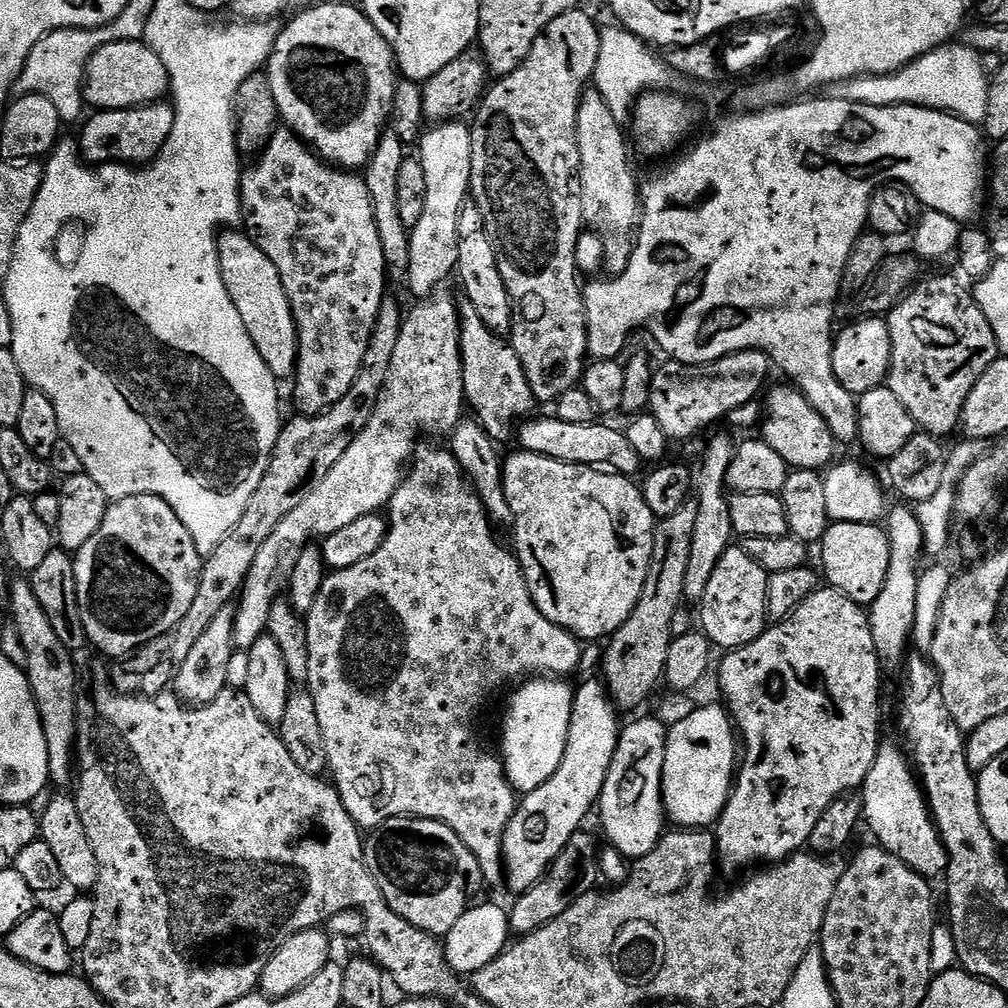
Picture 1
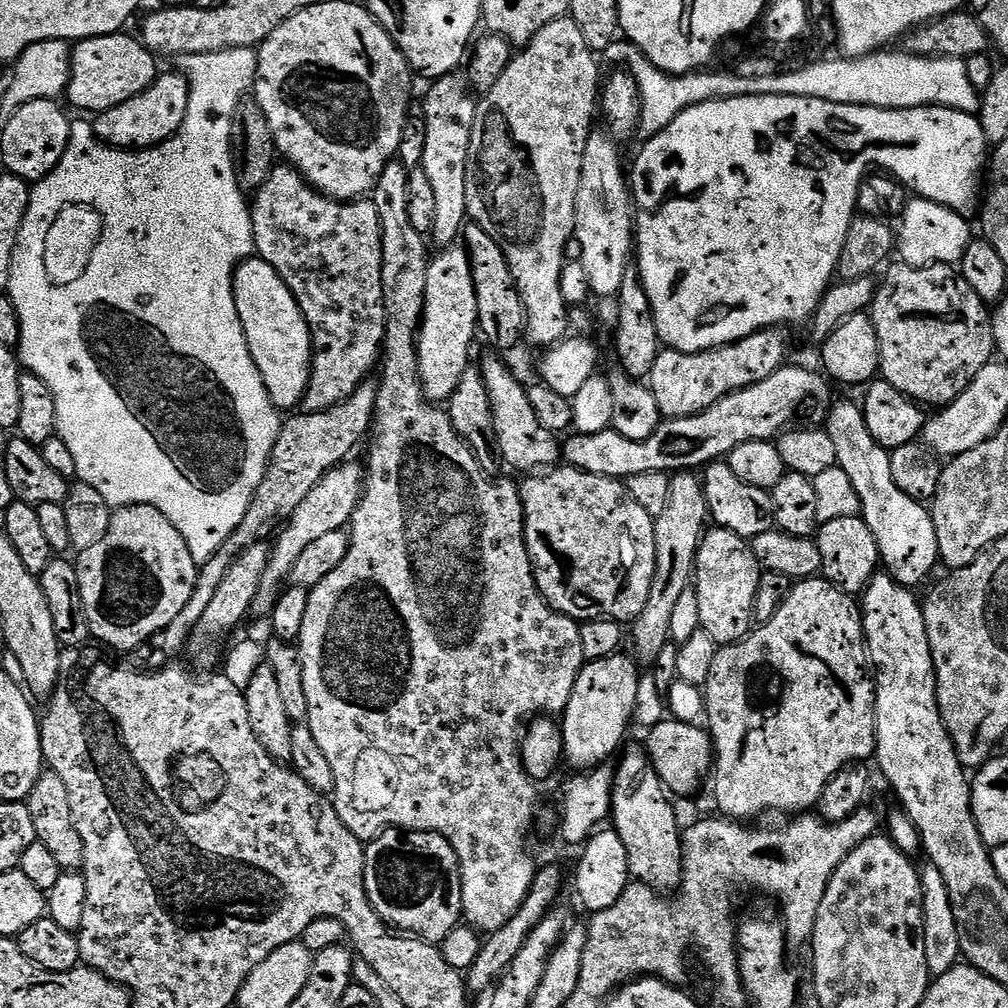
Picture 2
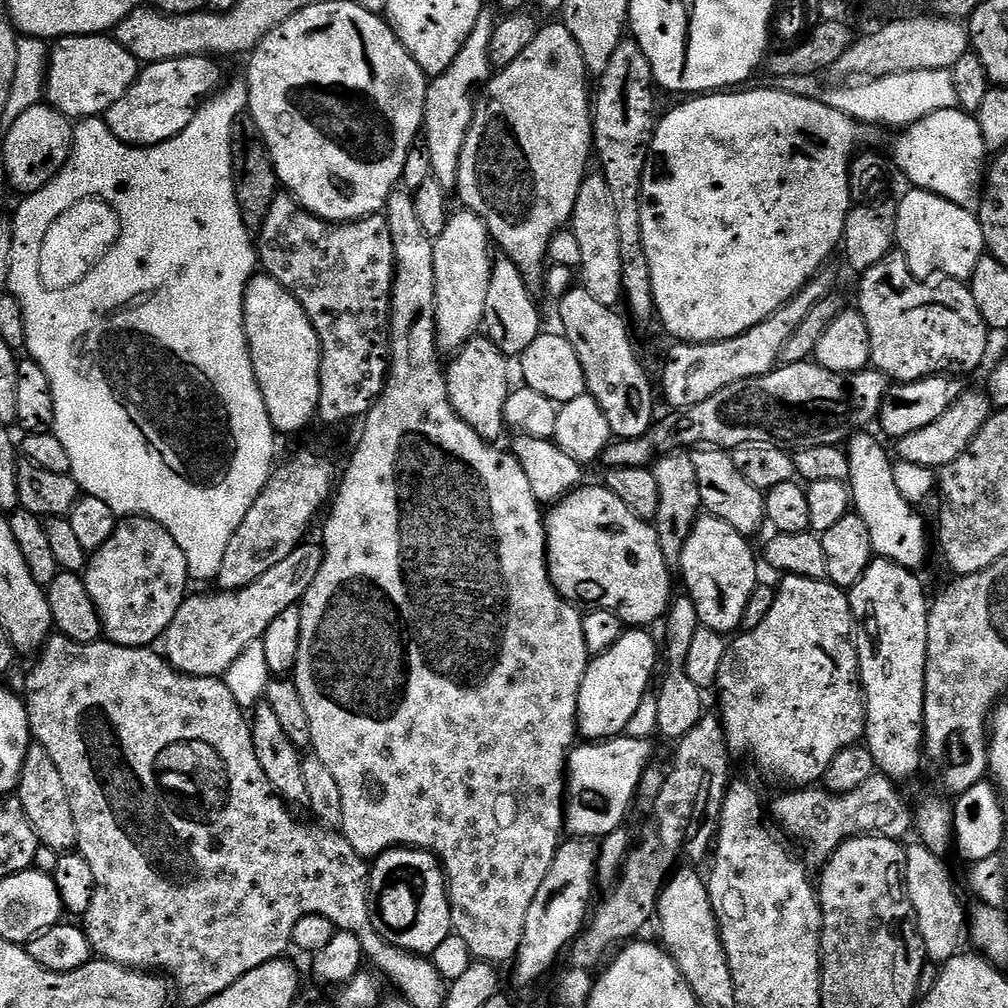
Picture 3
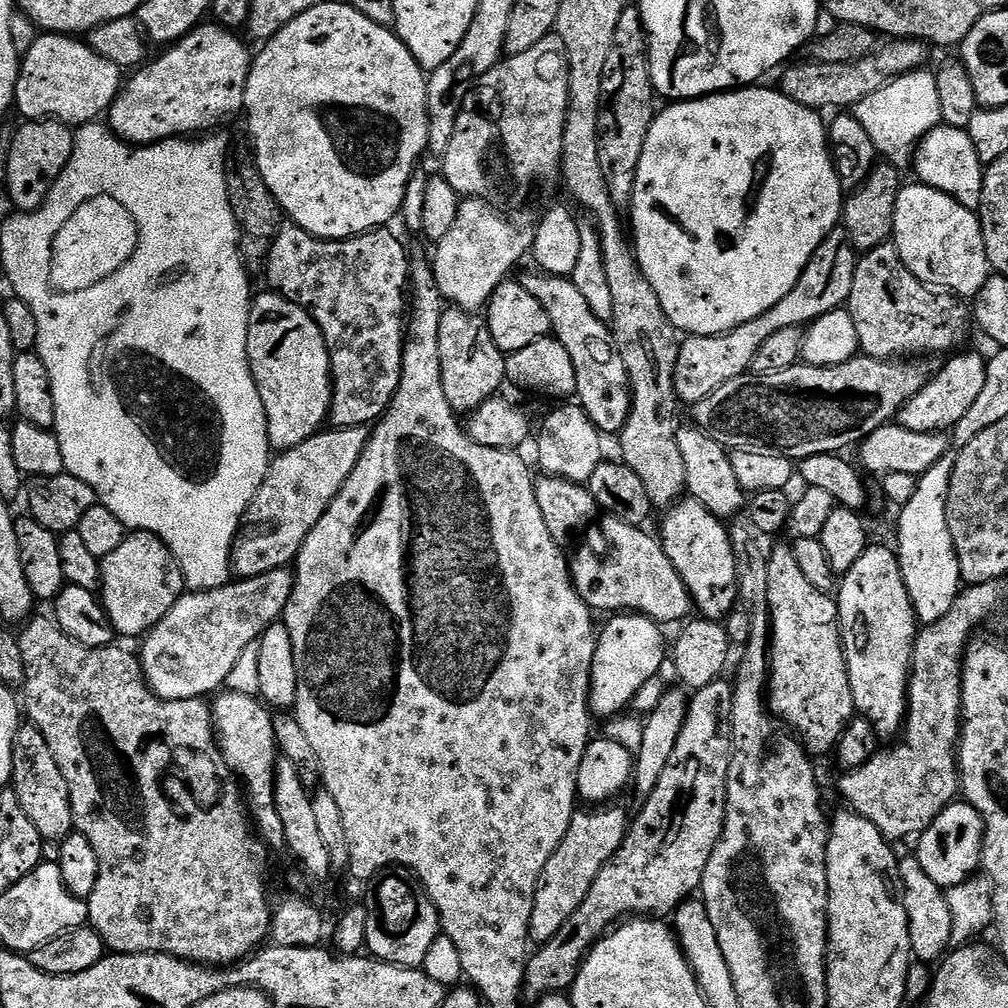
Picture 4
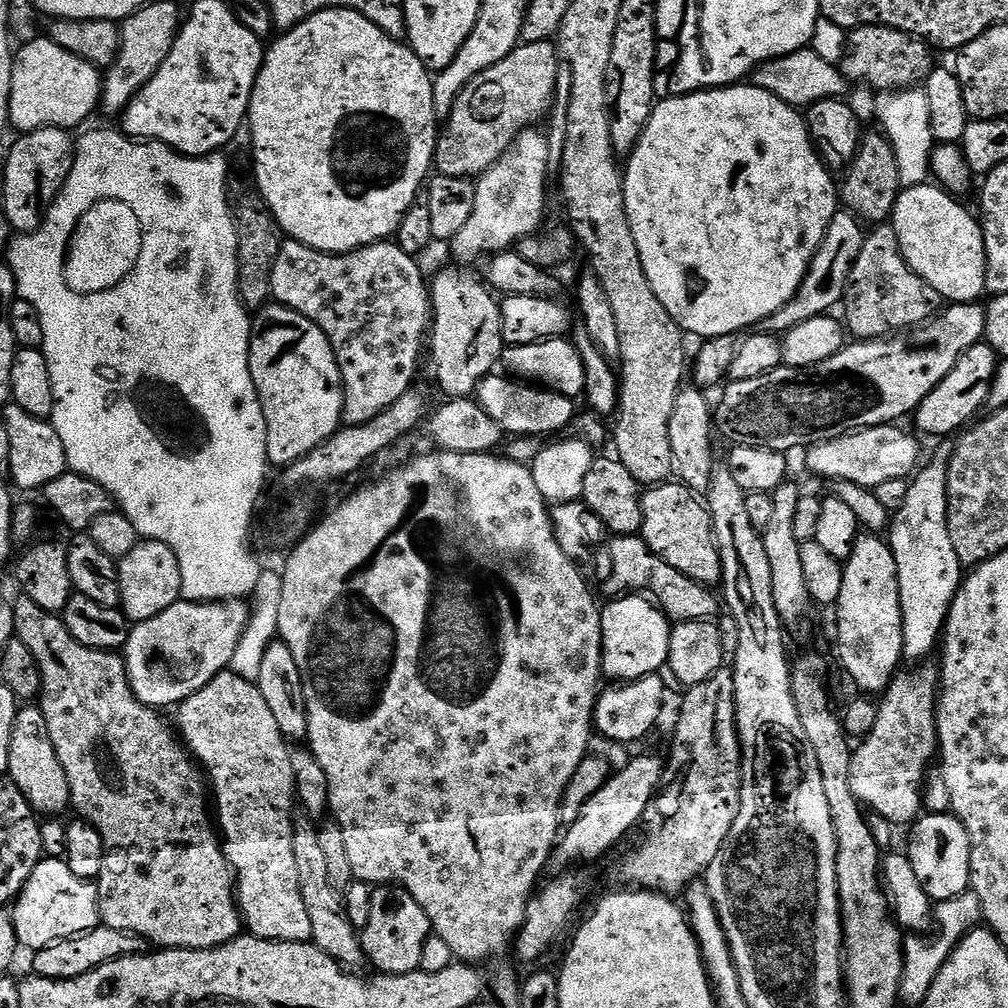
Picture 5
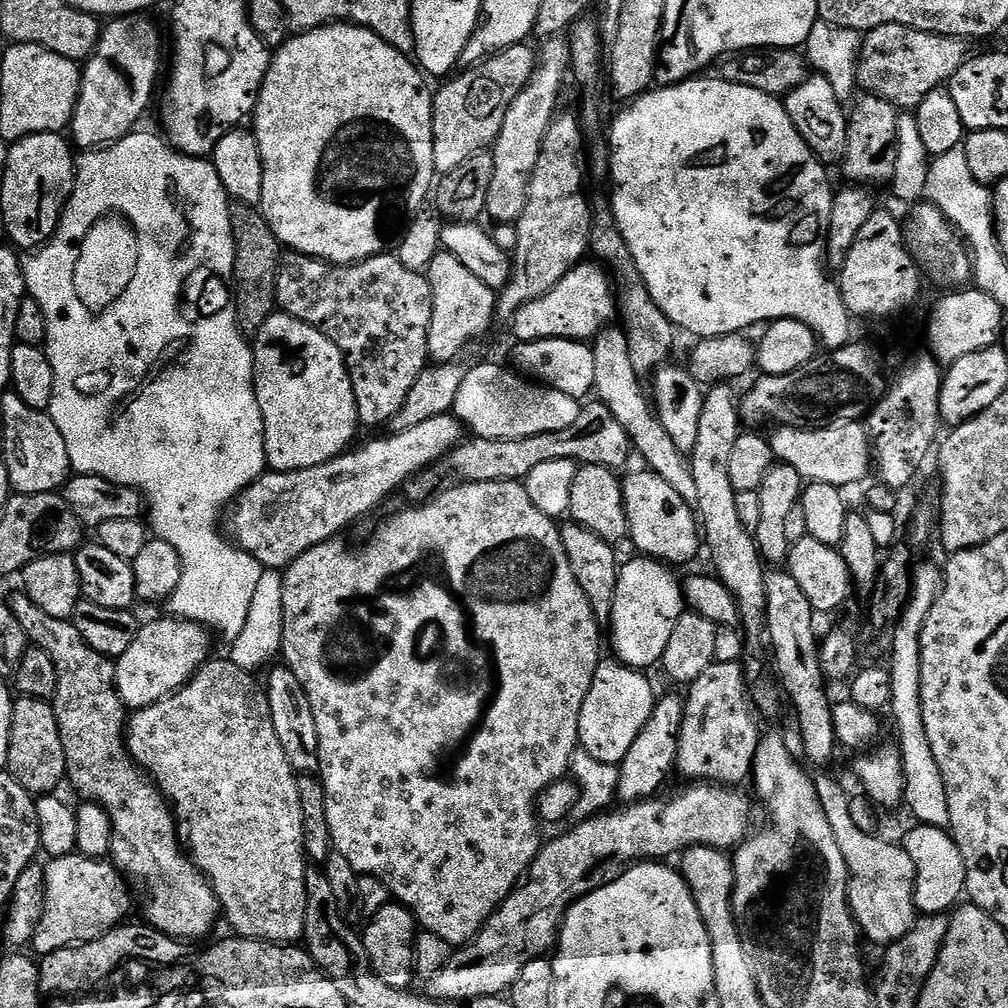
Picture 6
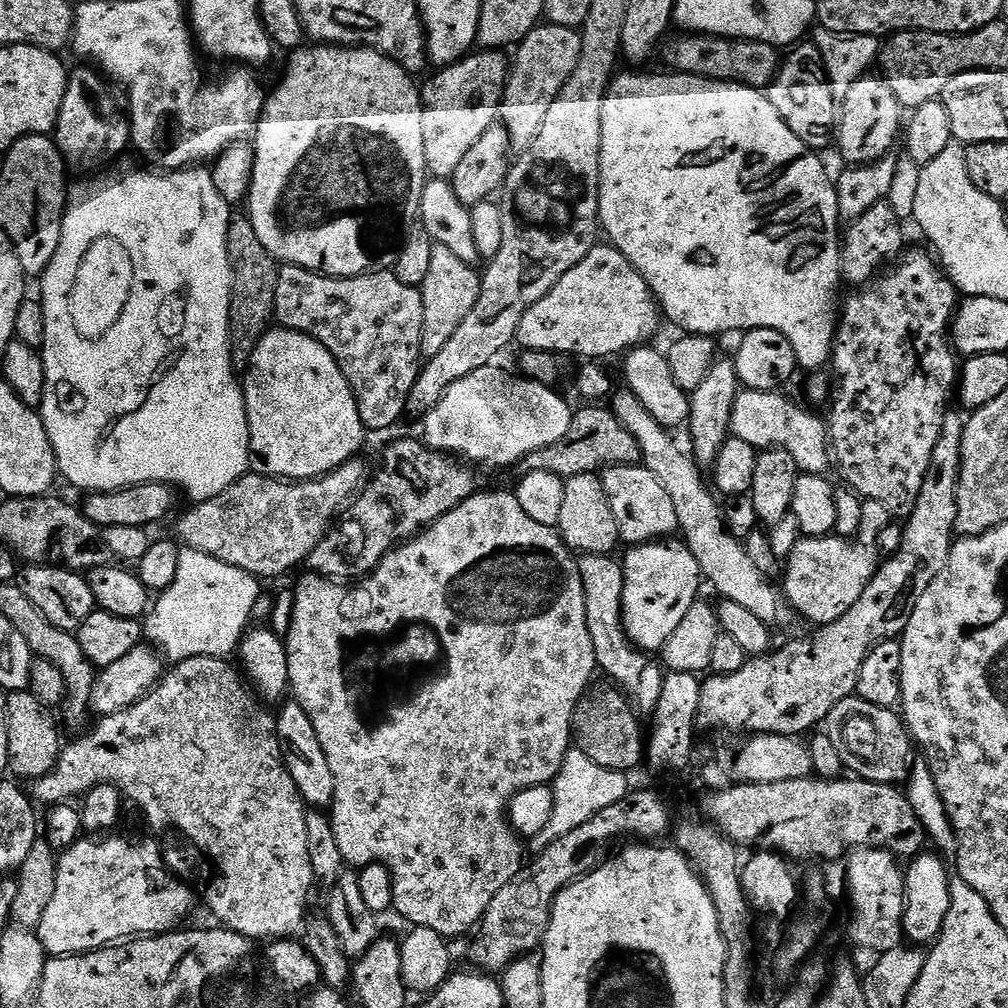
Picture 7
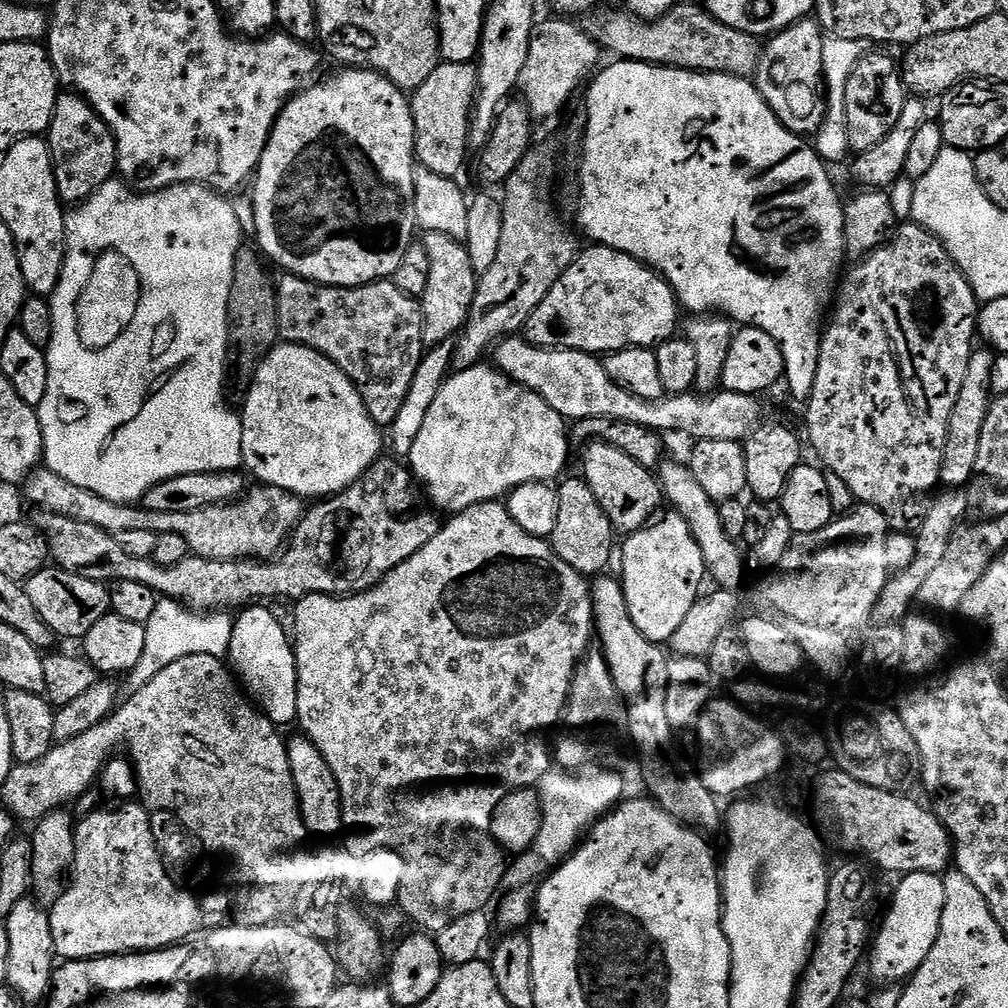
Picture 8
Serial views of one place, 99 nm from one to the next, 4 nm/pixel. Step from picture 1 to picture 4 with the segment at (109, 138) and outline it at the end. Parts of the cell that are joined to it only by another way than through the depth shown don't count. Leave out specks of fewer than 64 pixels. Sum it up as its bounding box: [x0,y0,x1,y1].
[106,22,254,145]

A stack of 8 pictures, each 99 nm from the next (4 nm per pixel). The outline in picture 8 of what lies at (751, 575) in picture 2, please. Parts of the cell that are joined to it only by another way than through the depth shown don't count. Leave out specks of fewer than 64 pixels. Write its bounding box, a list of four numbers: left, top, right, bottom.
[582,440,665,533]

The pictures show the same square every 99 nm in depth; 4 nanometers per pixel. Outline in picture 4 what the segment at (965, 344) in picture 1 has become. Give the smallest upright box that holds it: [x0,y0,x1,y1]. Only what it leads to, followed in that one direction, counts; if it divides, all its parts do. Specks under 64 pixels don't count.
[846,242,970,361]

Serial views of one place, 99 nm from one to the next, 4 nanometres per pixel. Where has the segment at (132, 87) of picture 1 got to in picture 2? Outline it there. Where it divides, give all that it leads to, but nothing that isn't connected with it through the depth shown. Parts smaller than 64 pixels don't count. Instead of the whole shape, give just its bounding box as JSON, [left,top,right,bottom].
[66,31,158,114]

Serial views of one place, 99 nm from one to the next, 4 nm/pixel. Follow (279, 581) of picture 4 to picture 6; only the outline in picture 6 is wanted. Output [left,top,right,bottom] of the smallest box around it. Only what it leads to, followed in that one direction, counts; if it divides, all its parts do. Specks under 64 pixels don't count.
[116,618,213,710]

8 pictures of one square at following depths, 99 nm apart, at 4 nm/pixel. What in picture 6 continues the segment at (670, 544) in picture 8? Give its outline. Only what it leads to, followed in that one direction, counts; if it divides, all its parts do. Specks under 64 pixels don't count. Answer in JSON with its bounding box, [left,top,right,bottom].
[610,558,686,670]

